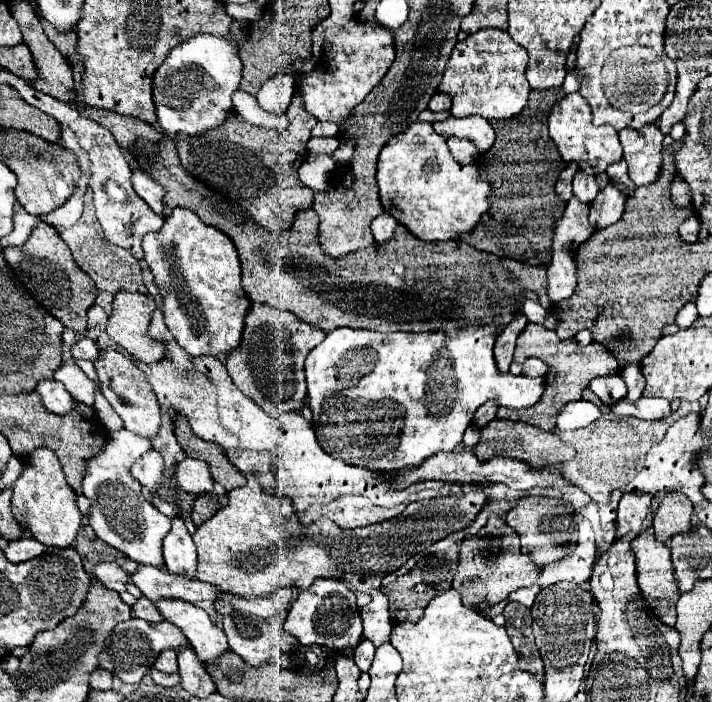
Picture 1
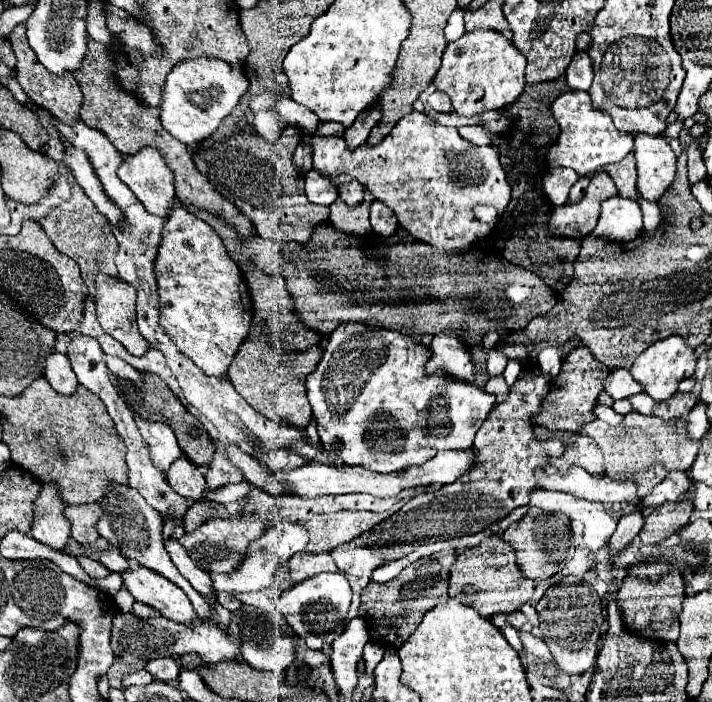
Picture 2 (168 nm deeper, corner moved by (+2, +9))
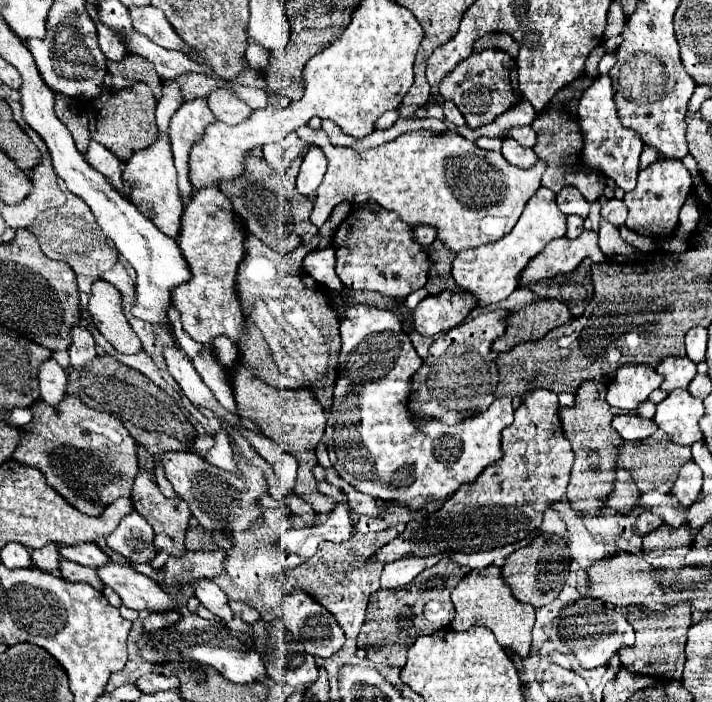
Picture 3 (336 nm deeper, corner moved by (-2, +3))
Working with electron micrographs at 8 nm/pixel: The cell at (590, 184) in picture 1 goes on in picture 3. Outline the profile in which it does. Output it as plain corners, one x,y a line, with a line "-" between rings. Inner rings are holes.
568,216
568,232
566,232
566,236
568,236
568,238
580,236
580,232
584,230
582,224
584,224
582,218
578,218
578,216

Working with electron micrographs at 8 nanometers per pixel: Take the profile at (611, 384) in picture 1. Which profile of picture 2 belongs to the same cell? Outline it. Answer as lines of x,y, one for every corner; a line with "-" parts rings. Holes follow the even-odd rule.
614,370
604,380
604,392
608,392
614,400
620,400
620,398
628,398
632,394
642,392
642,388
628,370

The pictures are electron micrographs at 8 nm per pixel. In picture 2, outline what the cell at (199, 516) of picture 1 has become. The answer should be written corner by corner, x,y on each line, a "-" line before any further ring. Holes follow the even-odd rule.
200,500
200,502
194,502
190,508
188,508
188,514
184,516
184,528
186,532
192,532
196,530
202,522
210,520
210,518
228,518
228,510
224,504
218,504
218,502
212,502
212,500

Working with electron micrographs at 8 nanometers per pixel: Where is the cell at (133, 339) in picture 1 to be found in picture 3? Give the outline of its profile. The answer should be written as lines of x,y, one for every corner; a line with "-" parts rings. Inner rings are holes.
96,280
92,284
88,312
92,316
92,322
96,324
98,332
122,354
136,354
140,352
140,340
136,340
136,334
132,332
126,316
122,314
122,300
120,292
104,282

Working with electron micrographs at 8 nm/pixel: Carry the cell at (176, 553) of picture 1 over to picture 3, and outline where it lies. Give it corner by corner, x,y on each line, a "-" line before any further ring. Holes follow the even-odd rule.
198,580
196,582
196,598
200,600
202,606
206,606
220,620
230,622
234,618
230,606
228,606
228,598
212,580

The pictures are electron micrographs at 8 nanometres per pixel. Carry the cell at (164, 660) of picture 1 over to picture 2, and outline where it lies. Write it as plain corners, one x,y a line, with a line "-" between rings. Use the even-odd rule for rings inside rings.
168,656
168,658
158,658
158,660
152,660
148,662
146,670
150,674
154,674
158,680
162,682
170,682
170,680
176,680
178,674
180,674
180,666
176,662
176,658

